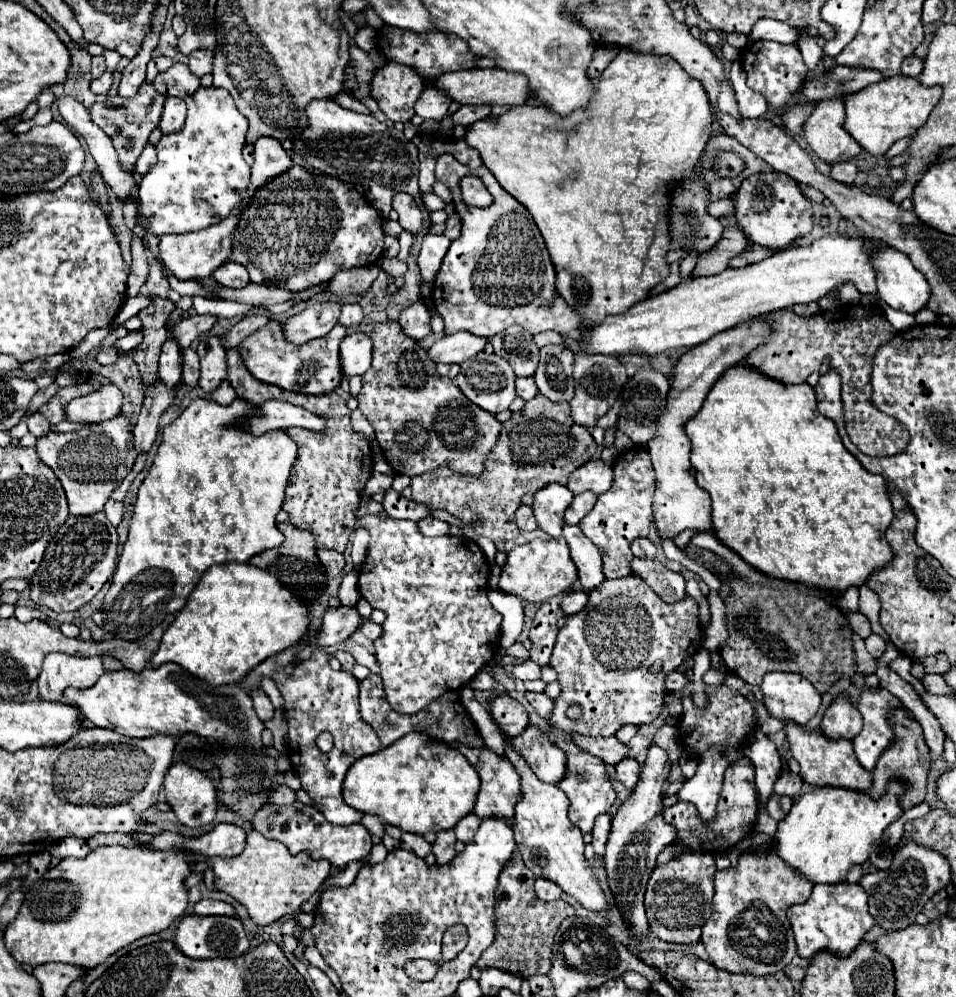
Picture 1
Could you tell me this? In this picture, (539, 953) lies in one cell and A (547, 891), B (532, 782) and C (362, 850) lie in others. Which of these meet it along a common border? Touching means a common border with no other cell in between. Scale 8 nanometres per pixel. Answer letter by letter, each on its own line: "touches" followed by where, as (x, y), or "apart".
A: touches (540, 897)
B: touches (524, 863)
C: apart

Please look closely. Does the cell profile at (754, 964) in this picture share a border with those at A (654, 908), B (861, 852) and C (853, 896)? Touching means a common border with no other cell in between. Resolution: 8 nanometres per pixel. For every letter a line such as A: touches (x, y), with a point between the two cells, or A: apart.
A: touches (710, 905)
B: touches (791, 865)
C: touches (789, 920)

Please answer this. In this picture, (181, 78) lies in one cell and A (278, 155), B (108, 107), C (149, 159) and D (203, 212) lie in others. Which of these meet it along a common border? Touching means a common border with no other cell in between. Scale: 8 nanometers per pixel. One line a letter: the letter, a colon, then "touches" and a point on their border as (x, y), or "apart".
A: apart
B: touches (155, 89)
C: apart
D: touches (192, 93)

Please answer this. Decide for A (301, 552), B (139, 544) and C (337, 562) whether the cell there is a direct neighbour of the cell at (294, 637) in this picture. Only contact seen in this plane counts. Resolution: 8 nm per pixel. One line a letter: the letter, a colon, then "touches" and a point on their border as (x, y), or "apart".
A: touches (280, 582)
B: touches (203, 574)
C: apart

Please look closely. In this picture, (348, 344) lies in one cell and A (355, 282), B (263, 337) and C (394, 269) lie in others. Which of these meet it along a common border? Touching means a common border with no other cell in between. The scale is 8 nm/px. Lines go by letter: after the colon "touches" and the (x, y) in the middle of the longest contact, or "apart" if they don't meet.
A: apart
B: touches (339, 356)
C: apart

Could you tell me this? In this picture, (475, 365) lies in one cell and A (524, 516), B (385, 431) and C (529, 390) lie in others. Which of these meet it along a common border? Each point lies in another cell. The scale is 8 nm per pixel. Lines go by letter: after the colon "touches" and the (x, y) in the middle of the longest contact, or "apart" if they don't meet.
A: apart
B: touches (472, 401)
C: touches (514, 387)

